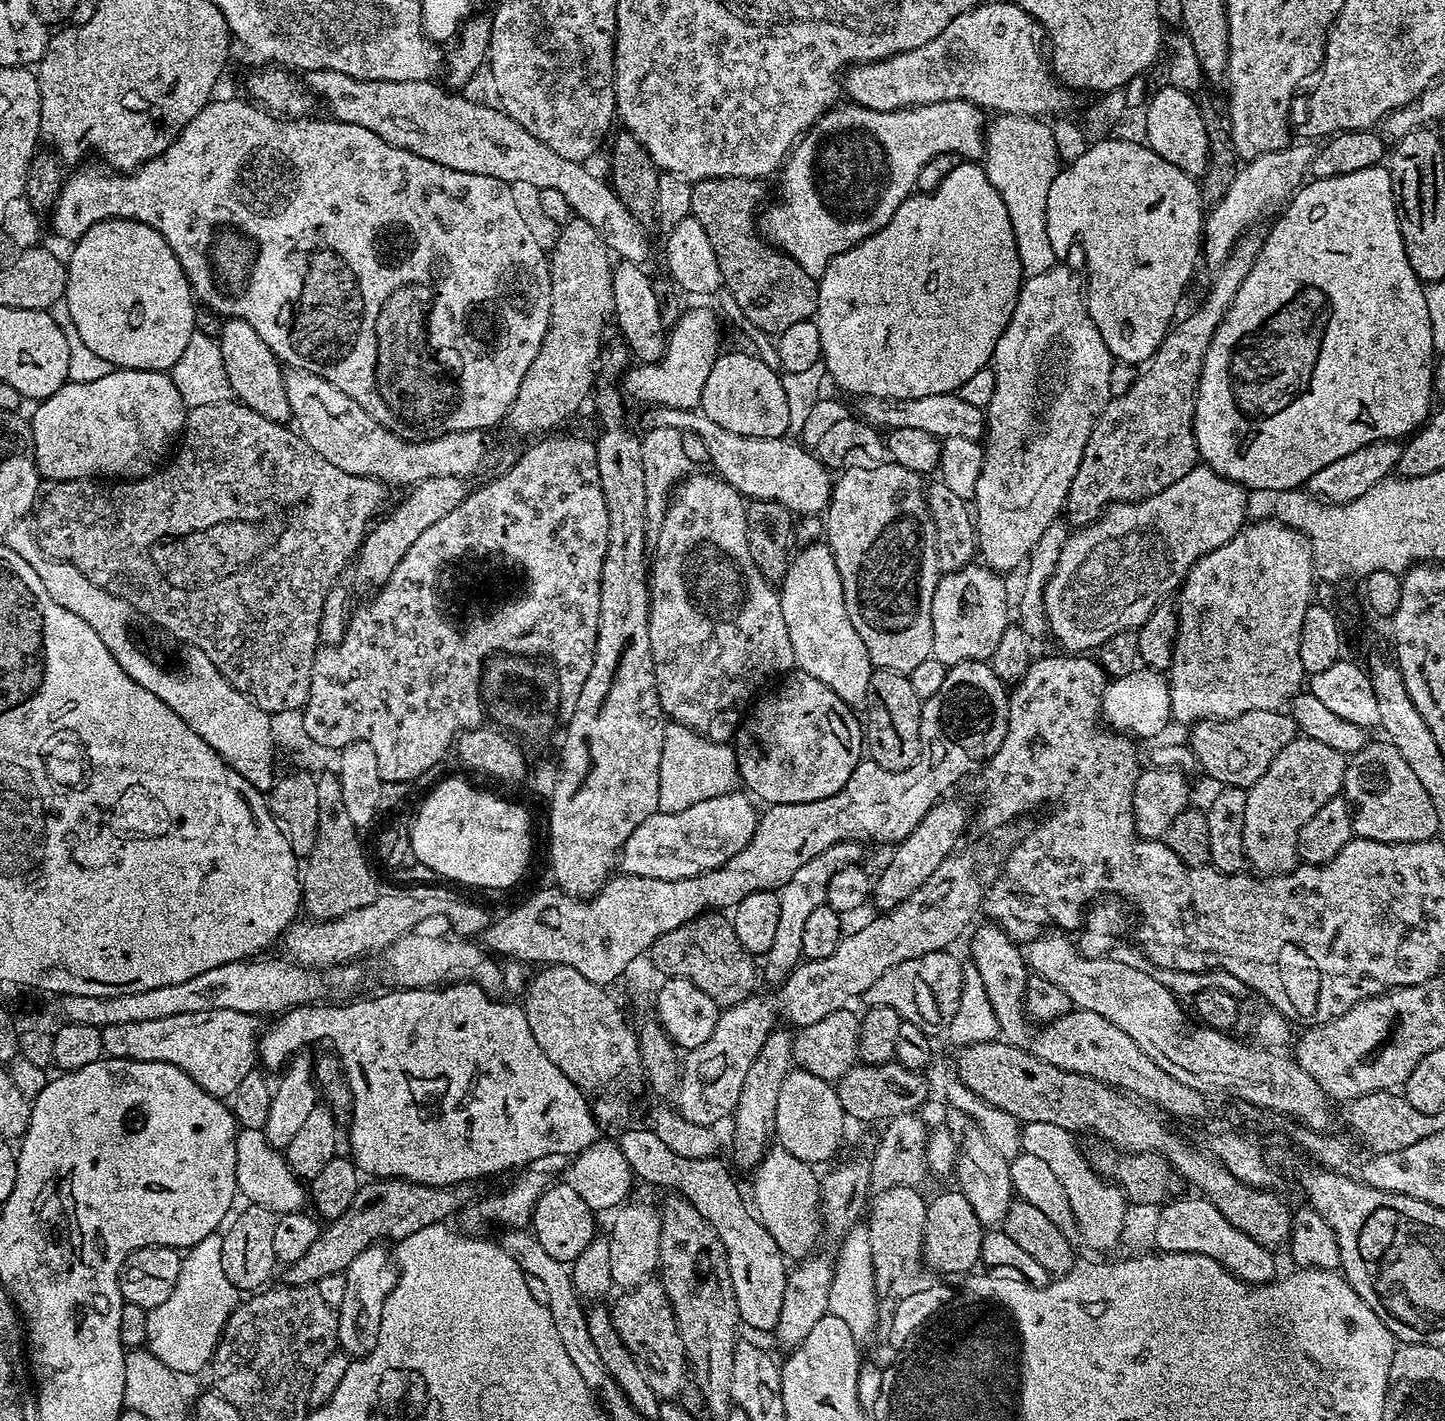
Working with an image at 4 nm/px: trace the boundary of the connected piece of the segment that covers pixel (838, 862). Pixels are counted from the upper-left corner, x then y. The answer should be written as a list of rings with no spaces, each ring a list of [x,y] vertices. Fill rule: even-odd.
[[[843,840],[840,844],[830,846],[822,854],[810,858],[810,862],[795,872],[778,890],[778,926],[774,933],[774,942],[771,943],[766,953],[768,965],[762,968],[762,980],[771,986],[779,986],[784,983],[786,977],[792,973],[792,969],[801,963],[804,951],[802,950],[802,926],[806,926],[806,918],[818,905],[825,903],[825,892],[828,883],[835,872],[844,865],[855,865],[860,859],[859,843],[851,840]]]

